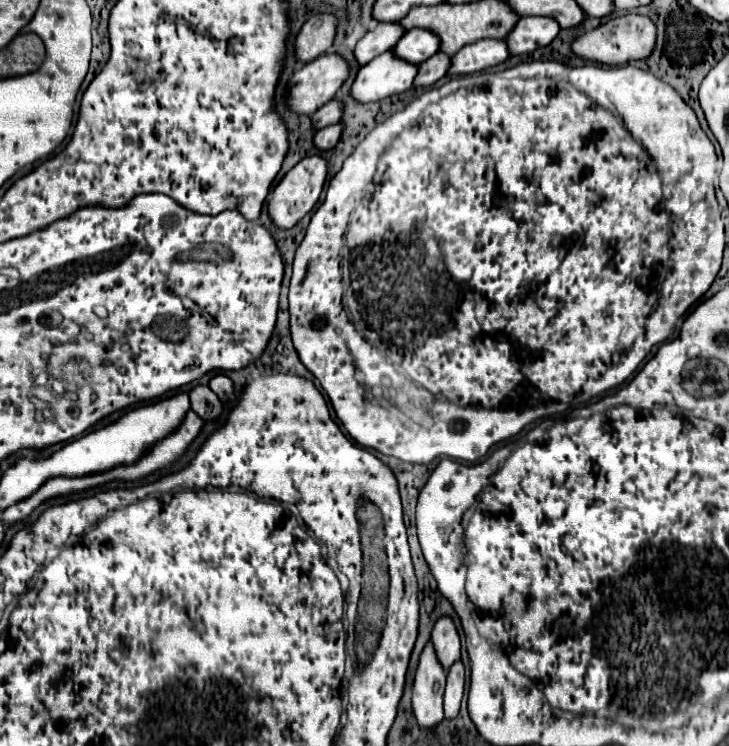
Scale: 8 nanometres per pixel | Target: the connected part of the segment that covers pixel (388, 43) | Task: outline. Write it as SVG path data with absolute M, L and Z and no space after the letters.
M378 23L376 29L368 31L362 39L358 39L354 49L354 59L358 65L370 63L374 57L382 55L390 47L396 45L396 41L402 37L404 29L398 23Z

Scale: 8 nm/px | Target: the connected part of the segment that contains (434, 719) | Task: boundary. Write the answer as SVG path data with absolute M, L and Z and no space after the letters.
M428 643L420 655L420 663L412 687L412 711L416 723L422 729L432 729L444 721L444 713L442 713L444 683L446 683L446 673L438 663L432 645Z

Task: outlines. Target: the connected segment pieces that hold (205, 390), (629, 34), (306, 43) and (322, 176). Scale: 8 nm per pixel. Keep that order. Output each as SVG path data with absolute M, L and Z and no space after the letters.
M196 385L190 393L190 405L202 419L220 419L224 413L222 401L206 385Z
M628 13L616 19L610 19L596 29L576 37L572 41L572 51L574 55L596 61L596 63L606 63L606 65L622 65L632 59L644 59L652 51L652 43L656 43L656 27L652 27L652 21L644 15Z
M332 15L310 17L296 35L294 41L294 59L298 63L314 61L332 49L336 35L336 19Z
M320 155L306 157L296 167L292 167L268 195L268 217L272 219L274 227L292 229L304 215L308 215L320 197L324 181L326 181L326 163Z

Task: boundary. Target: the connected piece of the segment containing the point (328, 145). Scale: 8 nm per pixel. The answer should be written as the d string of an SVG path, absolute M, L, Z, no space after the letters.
M340 123L316 131L314 133L314 147L320 151L328 151L338 143L338 139L340 139Z

